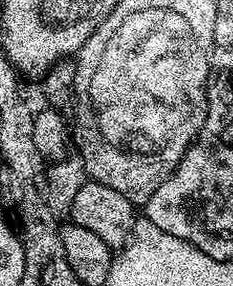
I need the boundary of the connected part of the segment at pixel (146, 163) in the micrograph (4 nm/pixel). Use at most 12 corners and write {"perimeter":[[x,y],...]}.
{"perimeter":[[207,112],[185,118],[158,152],[105,142],[81,116],[88,177],[145,206],[175,172]]}

